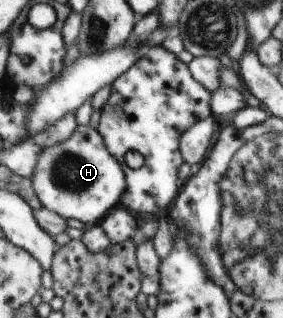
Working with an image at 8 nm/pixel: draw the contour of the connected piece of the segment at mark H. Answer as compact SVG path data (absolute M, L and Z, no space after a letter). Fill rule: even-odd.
M90 124L77 125L71 138L43 149L31 179L43 207L87 226L100 223L112 208L120 204L121 195L126 190L121 163L109 154L101 134Z

